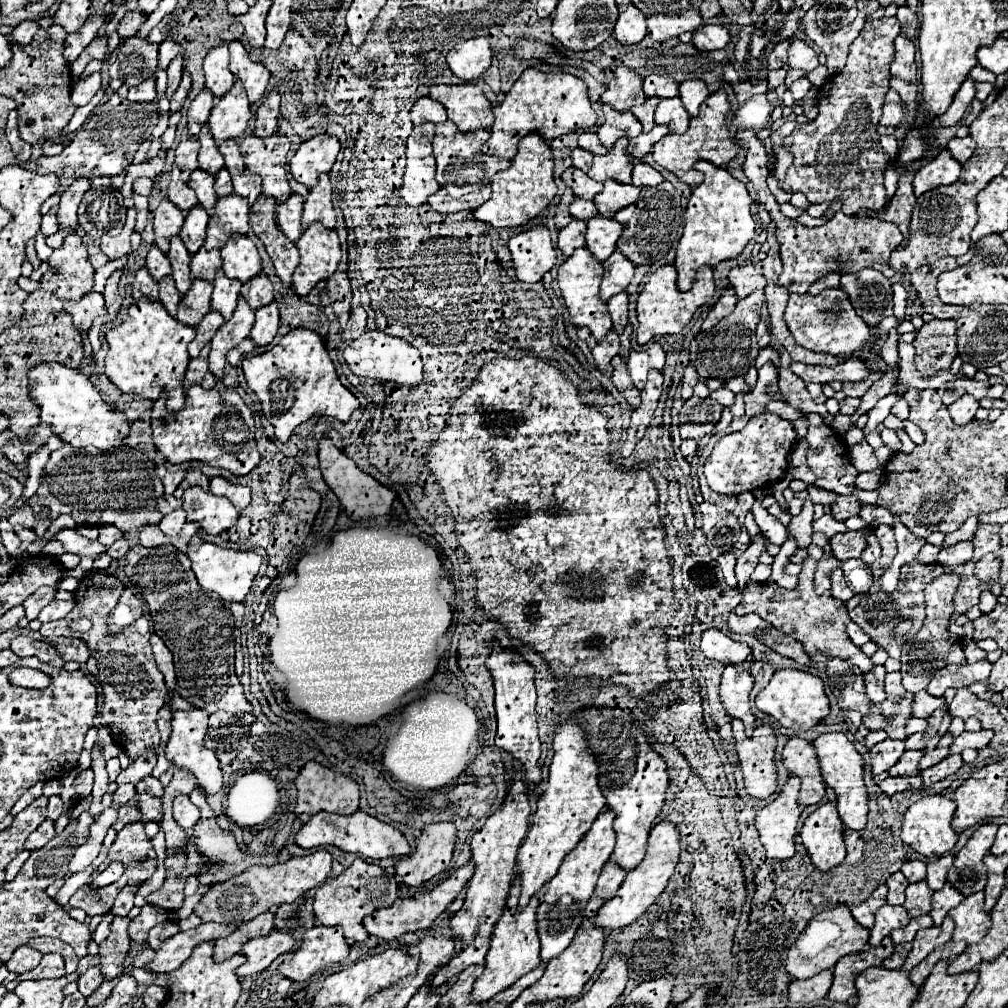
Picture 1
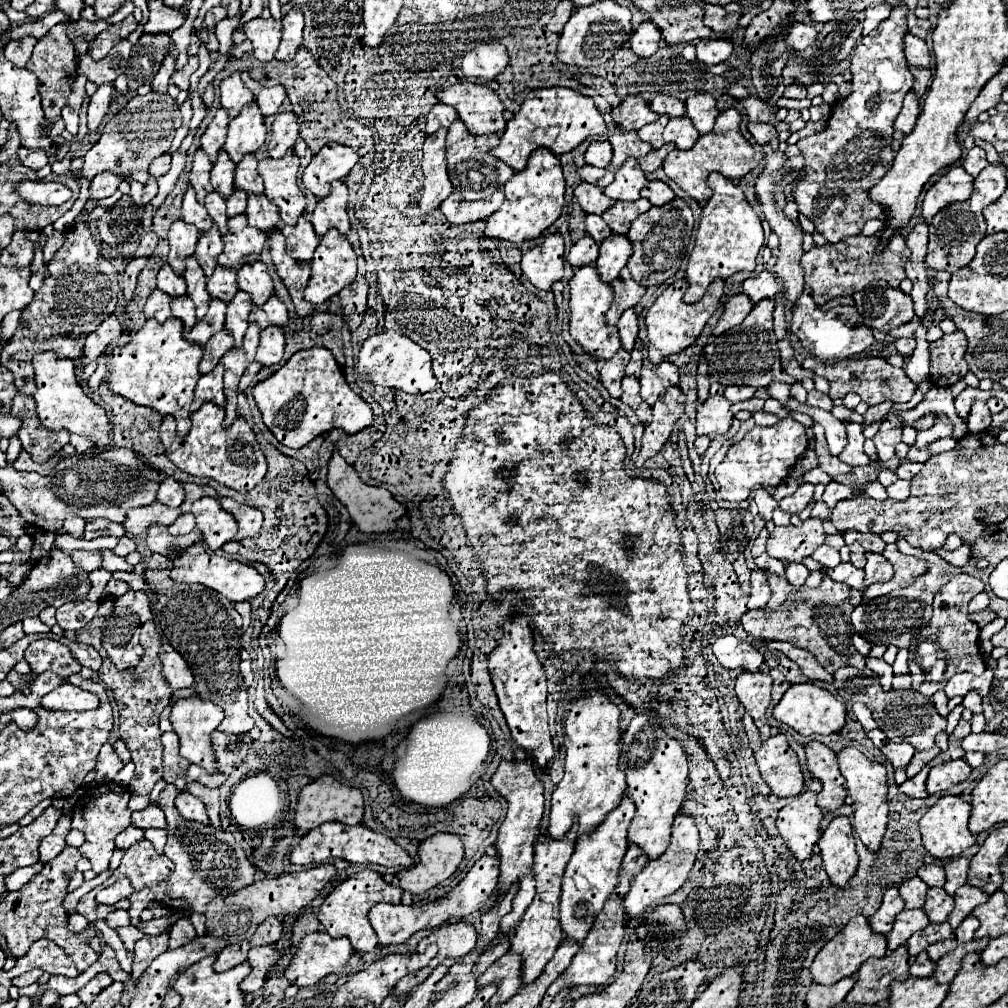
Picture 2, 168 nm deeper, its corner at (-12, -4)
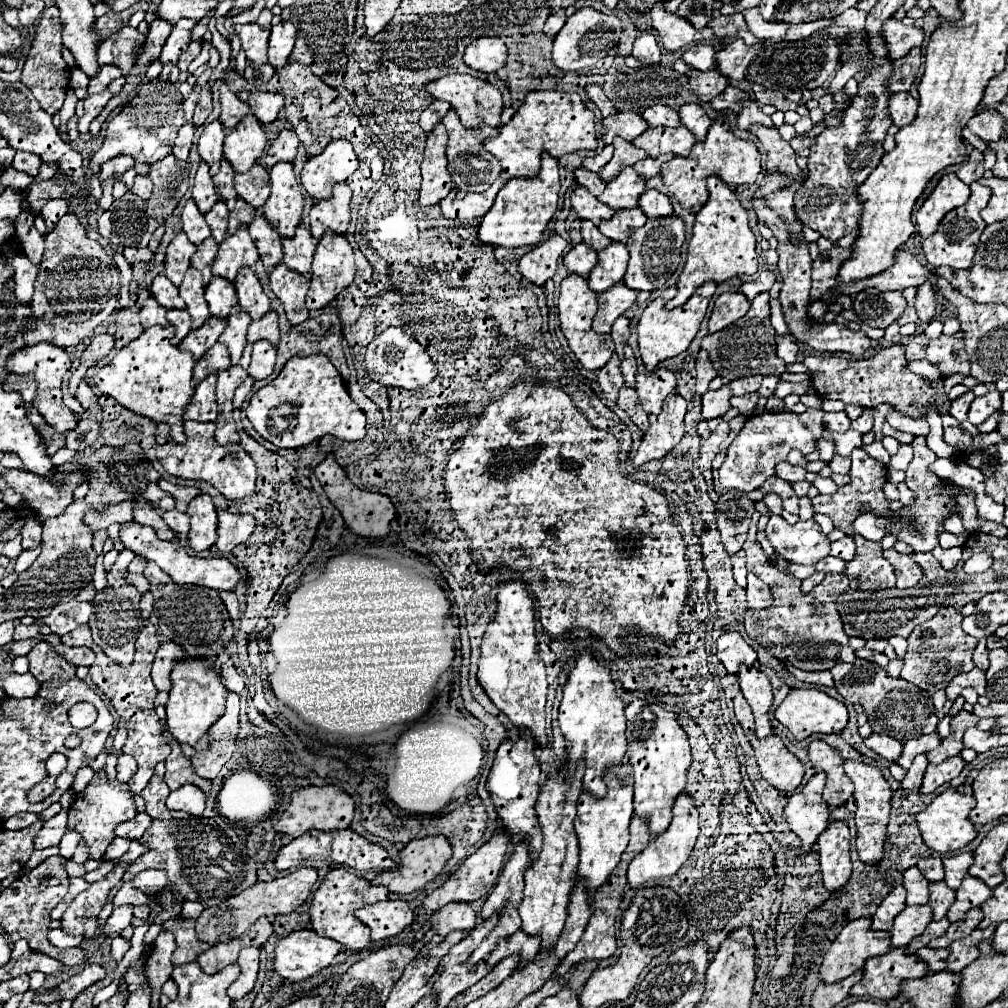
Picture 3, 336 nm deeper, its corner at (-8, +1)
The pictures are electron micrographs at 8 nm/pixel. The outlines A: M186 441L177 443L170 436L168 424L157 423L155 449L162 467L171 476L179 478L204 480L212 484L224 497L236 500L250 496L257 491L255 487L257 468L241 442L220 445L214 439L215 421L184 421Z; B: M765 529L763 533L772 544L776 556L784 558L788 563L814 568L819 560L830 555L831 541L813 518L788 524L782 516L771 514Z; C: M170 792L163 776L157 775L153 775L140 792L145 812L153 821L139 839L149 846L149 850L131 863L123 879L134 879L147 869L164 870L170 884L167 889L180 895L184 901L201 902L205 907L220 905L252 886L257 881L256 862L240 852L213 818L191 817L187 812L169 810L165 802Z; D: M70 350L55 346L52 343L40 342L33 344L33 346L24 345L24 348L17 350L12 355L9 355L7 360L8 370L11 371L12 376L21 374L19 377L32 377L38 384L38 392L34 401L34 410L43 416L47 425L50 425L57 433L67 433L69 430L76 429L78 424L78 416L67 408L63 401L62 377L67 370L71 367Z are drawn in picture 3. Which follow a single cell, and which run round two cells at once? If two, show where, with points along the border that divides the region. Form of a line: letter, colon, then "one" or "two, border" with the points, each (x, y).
A: one
B: one
C: one
D: one

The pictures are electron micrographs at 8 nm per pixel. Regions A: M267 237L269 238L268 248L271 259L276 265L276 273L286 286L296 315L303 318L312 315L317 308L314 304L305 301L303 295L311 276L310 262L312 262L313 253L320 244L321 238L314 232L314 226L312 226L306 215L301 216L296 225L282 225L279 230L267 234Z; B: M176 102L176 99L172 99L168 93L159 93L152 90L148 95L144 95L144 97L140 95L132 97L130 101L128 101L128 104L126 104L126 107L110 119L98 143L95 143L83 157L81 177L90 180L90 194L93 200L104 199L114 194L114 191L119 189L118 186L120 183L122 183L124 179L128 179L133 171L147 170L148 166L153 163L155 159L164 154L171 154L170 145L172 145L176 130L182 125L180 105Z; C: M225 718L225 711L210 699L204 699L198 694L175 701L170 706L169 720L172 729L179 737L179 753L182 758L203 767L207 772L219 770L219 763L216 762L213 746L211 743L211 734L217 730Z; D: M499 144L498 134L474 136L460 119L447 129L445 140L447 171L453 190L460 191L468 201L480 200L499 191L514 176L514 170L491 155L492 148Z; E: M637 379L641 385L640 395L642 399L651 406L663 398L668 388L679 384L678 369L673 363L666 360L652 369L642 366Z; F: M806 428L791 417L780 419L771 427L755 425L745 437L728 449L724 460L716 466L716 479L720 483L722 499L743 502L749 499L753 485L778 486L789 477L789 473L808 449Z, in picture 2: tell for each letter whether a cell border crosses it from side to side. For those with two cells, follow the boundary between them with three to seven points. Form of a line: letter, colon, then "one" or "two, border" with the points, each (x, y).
A: two, border (280, 229), (284, 238), (285, 250), (293, 258), (309, 262)
B: two, border (126, 178), (116, 172), (103, 170), (90, 180)
C: one
D: one
E: one
F: one

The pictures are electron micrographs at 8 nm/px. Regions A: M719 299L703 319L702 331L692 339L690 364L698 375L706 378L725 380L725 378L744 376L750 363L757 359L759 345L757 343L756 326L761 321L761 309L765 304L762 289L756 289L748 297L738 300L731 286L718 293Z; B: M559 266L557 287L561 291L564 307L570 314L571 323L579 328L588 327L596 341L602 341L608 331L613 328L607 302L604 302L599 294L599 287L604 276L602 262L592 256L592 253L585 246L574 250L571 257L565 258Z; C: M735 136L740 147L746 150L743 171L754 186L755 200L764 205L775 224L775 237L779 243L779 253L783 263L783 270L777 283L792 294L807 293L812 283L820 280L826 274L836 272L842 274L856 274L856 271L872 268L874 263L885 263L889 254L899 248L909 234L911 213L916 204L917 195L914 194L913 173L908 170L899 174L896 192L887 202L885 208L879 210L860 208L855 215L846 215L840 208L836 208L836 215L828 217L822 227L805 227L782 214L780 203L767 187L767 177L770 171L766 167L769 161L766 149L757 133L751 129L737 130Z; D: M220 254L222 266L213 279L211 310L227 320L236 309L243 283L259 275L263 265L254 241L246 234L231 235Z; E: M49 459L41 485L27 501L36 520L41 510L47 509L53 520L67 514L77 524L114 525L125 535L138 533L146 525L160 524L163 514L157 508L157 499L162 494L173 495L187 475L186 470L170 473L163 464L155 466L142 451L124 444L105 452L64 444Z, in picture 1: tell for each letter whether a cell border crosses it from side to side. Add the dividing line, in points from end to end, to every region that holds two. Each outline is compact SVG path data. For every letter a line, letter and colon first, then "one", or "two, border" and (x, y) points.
A: two, border (739, 300), (731, 312), (707, 330), (702, 330)
B: one
C: two, border (854, 216), (873, 216), (891, 221), (896, 225), (904, 238)
D: two, border (220, 268), (227, 276), (236, 279), (242, 284)
E: two, border (155, 466), (154, 470), (161, 481), (164, 493)

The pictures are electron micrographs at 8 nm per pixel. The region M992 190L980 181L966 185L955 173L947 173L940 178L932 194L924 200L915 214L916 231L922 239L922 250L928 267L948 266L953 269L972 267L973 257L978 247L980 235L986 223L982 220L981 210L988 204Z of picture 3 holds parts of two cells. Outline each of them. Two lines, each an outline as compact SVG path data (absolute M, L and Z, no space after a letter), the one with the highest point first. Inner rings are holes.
M955 173L944 174L915 214L917 234L922 239L934 234L944 215L968 202L970 193L969 185L960 180Z
M980 181L972 182L969 187L971 193L968 202L949 210L944 215L944 218L941 219L936 232L922 241L924 256L926 256L925 258L928 261L928 267L932 269L939 266L948 266L953 269L972 267L980 235L987 226L982 220L980 212L990 201L992 190L988 186L982 185Z

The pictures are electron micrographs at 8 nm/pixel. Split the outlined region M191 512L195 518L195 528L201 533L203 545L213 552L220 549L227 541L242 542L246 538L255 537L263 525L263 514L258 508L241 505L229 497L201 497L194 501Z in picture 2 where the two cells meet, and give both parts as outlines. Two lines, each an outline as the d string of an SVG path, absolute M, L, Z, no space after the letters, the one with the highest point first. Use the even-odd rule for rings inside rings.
M201 497L191 507L195 528L201 533L202 543L209 551L216 551L232 541L238 529L236 520L220 506L219 498Z
M229 497L219 498L220 506L227 513L231 513L236 520L238 529L234 541L242 542L242 540L255 537L260 532L263 525L263 514L258 508L247 505L241 505L235 499Z

